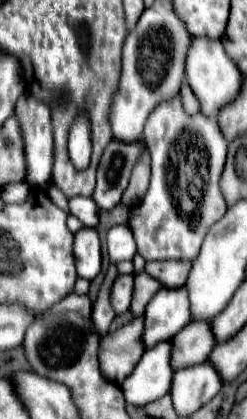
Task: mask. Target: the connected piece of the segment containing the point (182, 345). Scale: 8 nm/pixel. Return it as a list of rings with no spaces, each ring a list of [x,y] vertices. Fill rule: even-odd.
[[[191,321],[189,327],[181,329],[173,339],[173,369],[183,369],[187,365],[201,363],[209,357],[215,347],[215,337],[211,337],[209,321]]]

